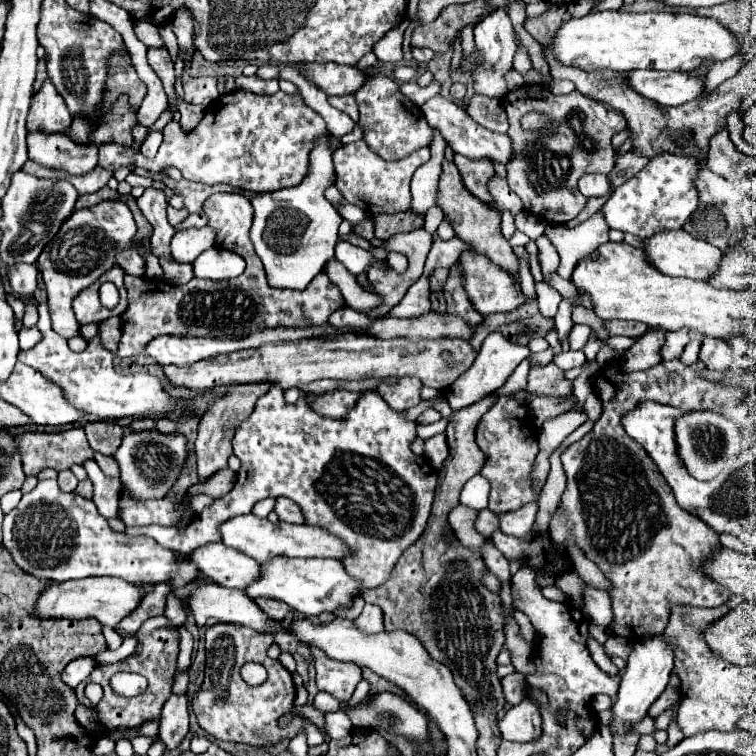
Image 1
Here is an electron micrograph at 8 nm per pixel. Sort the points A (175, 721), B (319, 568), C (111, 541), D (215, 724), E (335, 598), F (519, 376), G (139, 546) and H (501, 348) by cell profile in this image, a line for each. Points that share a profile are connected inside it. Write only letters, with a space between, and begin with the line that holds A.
A
B E
C G
D
F
H

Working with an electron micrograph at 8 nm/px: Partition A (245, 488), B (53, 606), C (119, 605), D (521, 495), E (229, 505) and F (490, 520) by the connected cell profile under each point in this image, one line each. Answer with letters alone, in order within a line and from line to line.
A E
B C
D
F

